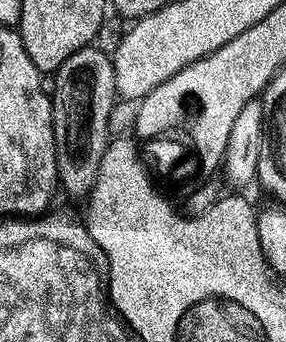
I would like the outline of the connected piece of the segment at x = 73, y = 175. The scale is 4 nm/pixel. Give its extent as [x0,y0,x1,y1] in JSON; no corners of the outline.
[52,45,117,198]

